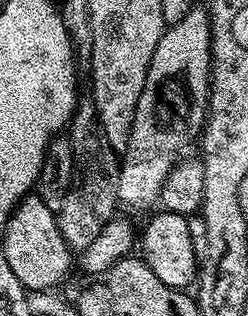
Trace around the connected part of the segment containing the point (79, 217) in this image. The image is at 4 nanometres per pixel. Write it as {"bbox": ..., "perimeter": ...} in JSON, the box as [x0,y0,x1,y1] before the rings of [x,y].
{"bbox":[57,103,120,254],"perimeter":[[[79,103],[75,115],[70,118],[73,155],[77,160],[79,171],[81,168],[84,172],[80,184],[78,180],[78,183],[69,189],[62,204],[62,210],[57,213],[62,238],[76,254],[83,252],[86,246],[90,246],[90,242],[94,242],[94,238],[98,238],[98,234],[117,215],[119,199],[117,194],[117,180],[120,177],[118,154],[100,135],[95,105],[87,103]]]}

